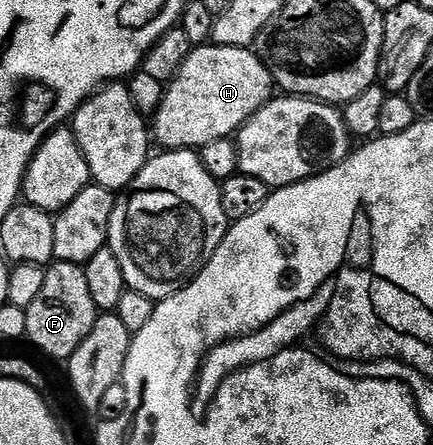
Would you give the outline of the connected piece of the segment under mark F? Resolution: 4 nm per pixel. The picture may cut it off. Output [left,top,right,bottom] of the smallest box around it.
[27,261,100,362]

